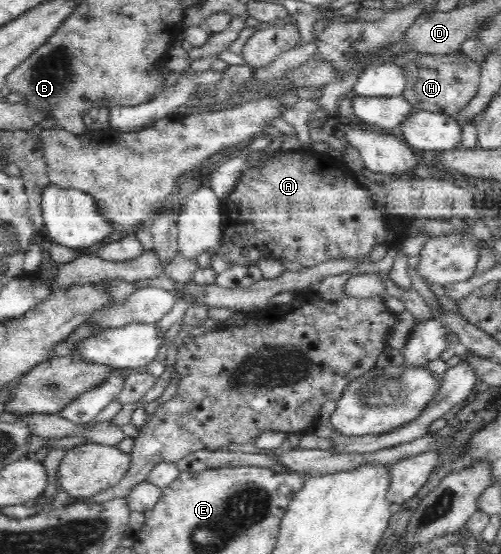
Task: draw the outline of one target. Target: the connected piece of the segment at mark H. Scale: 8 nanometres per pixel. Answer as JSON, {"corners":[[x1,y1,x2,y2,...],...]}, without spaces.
{"corners":[[463,52,447,55,423,54,420,58,408,62,402,67,407,85,403,96,415,110,432,111,455,117,477,93,480,83,479,67,477,62,469,61]]}

